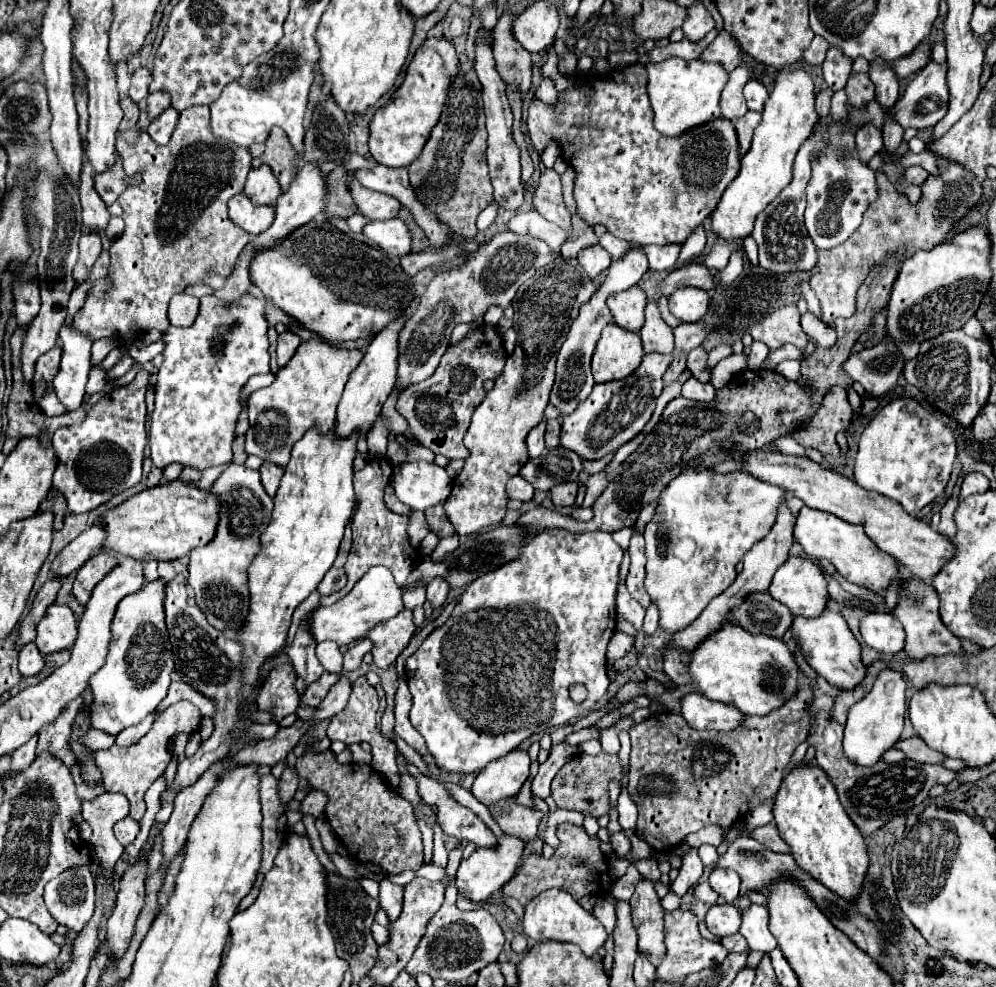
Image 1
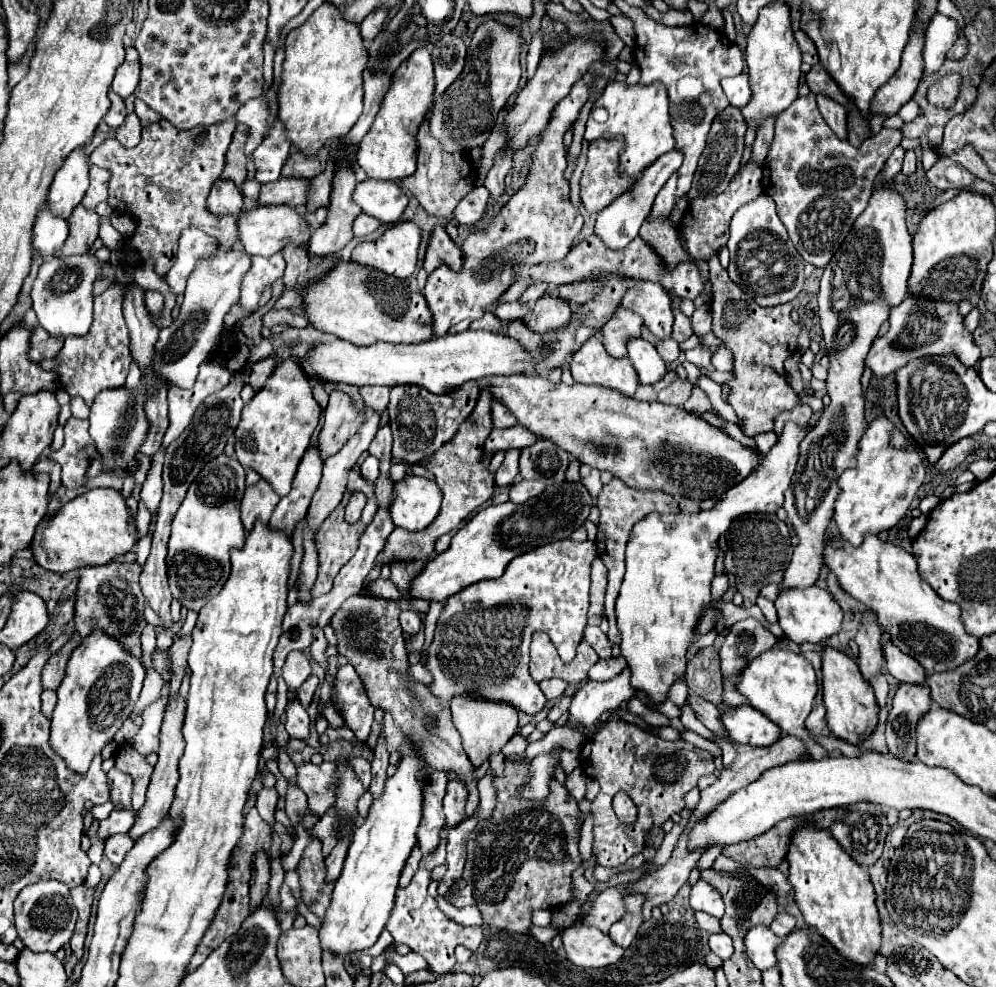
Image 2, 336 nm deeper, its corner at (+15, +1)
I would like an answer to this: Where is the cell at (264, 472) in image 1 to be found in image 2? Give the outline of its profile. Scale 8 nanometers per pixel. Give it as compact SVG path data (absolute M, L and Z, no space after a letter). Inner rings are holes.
M259 479L255 485L247 487L247 491L243 495L243 505L241 505L243 527L247 531L251 531L251 527L255 525L257 519L261 519L263 523L269 523L269 517L277 503L279 503L279 495L275 493L275 489L271 487L269 481Z

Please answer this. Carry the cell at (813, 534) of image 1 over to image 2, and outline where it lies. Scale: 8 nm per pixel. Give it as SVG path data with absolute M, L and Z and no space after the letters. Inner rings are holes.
M867 533L861 547L847 545L847 541L833 541L827 545L823 551L823 565L837 575L845 593L877 615L879 625L891 635L891 641L883 645L883 655L887 671L897 681L923 683L925 671L941 673L957 669L957 665L979 651L979 639L969 635L961 623L959 605L941 599L931 585L917 575L917 561L905 549L881 541L879 535Z

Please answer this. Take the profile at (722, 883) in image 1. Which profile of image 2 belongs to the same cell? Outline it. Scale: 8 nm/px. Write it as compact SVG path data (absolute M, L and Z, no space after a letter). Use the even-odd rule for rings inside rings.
M699 879L693 887L691 887L691 907L695 911L705 911L705 913L711 913L713 917L721 919L723 917L723 911L725 911L725 905L723 905L723 899L721 899L721 893L717 893L717 889Z

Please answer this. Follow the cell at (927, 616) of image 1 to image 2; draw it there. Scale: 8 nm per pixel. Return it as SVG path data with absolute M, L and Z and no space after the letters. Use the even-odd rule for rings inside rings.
M901 683L895 697L893 707L887 717L887 747L889 753L903 761L915 759L915 737L913 729L917 725L917 717L921 717L931 707L931 695L927 685Z

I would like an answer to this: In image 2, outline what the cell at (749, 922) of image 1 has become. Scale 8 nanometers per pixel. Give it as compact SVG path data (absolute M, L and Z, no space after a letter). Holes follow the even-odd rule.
M755 925L745 933L745 953L761 971L777 965L775 949L779 943L781 939L765 925Z

